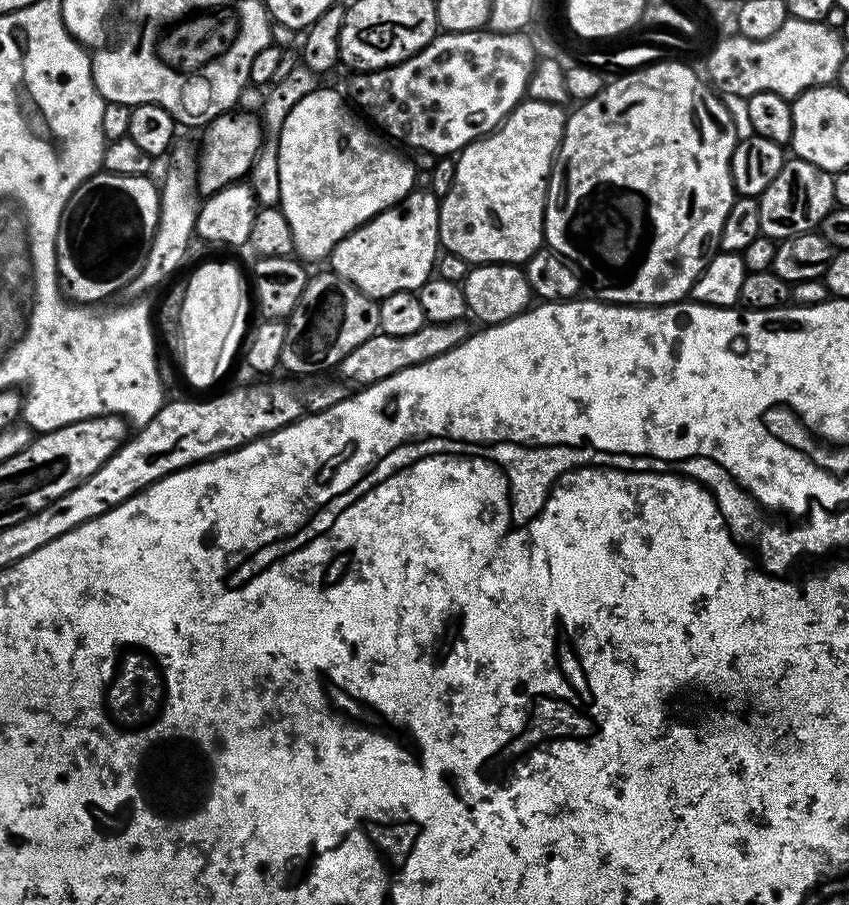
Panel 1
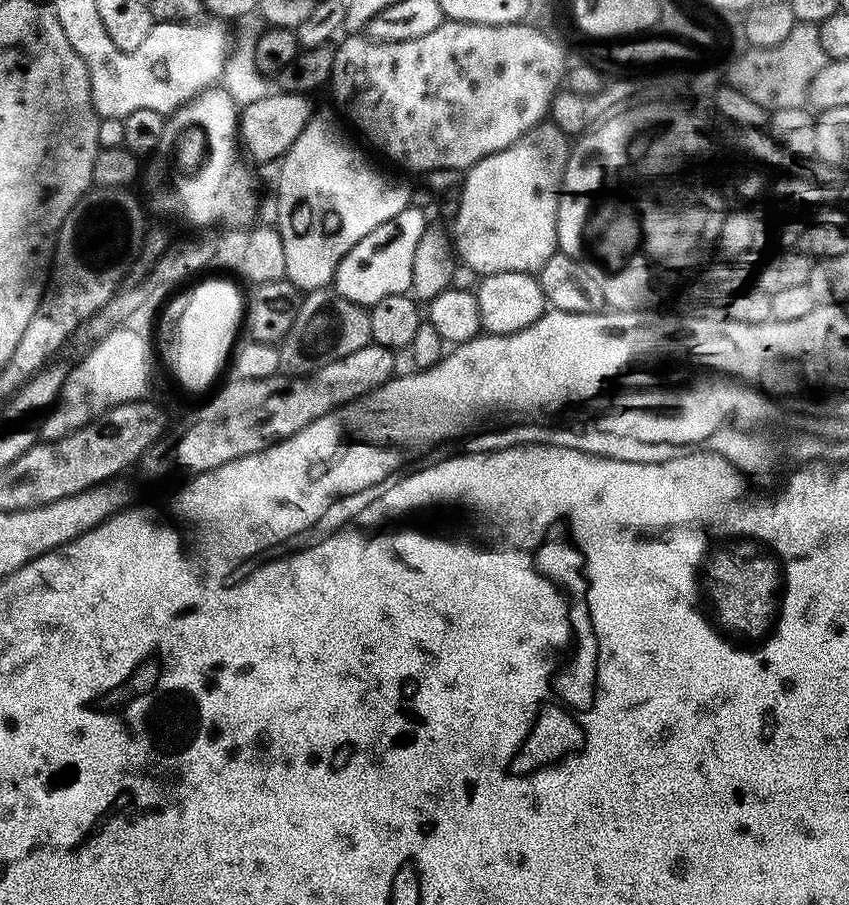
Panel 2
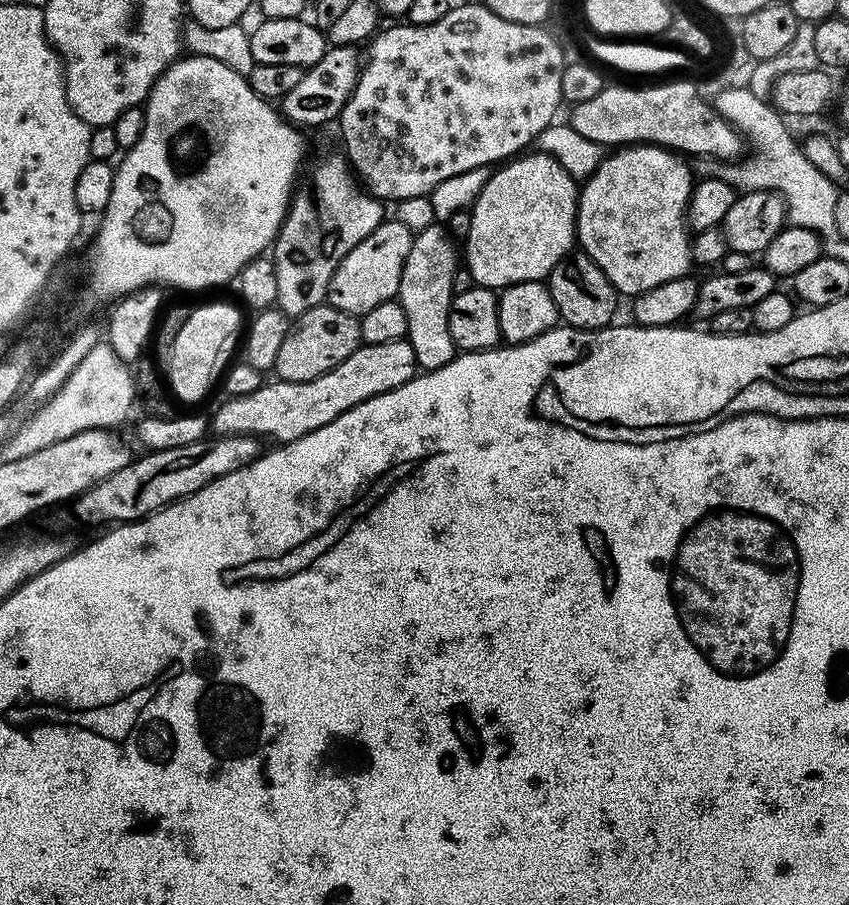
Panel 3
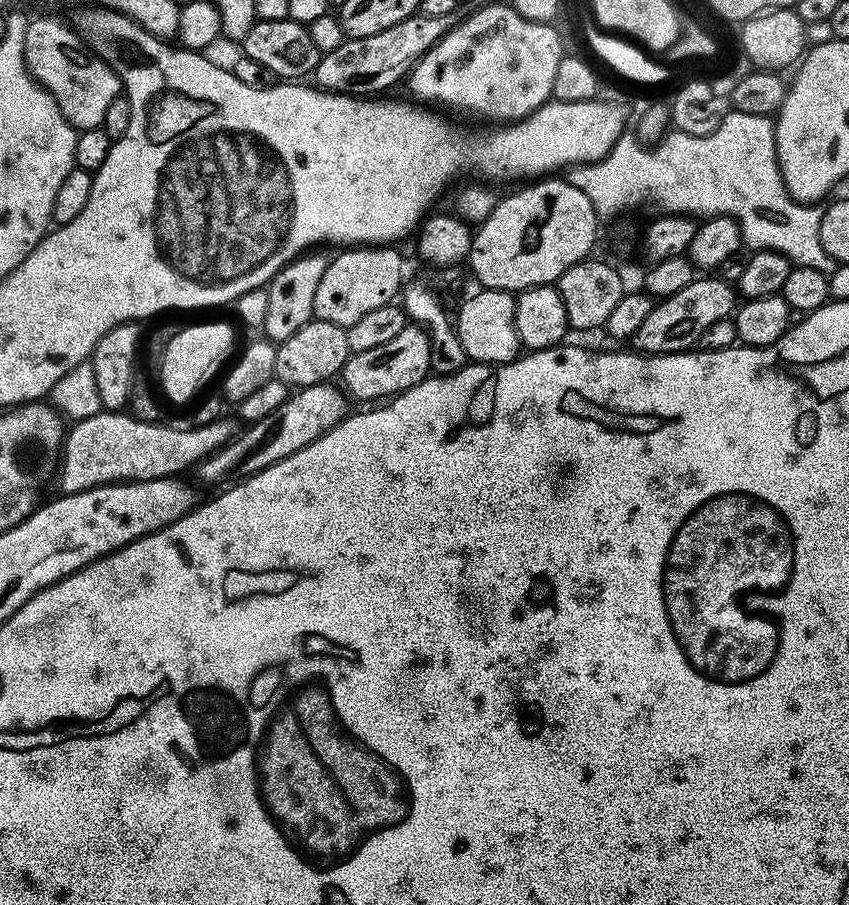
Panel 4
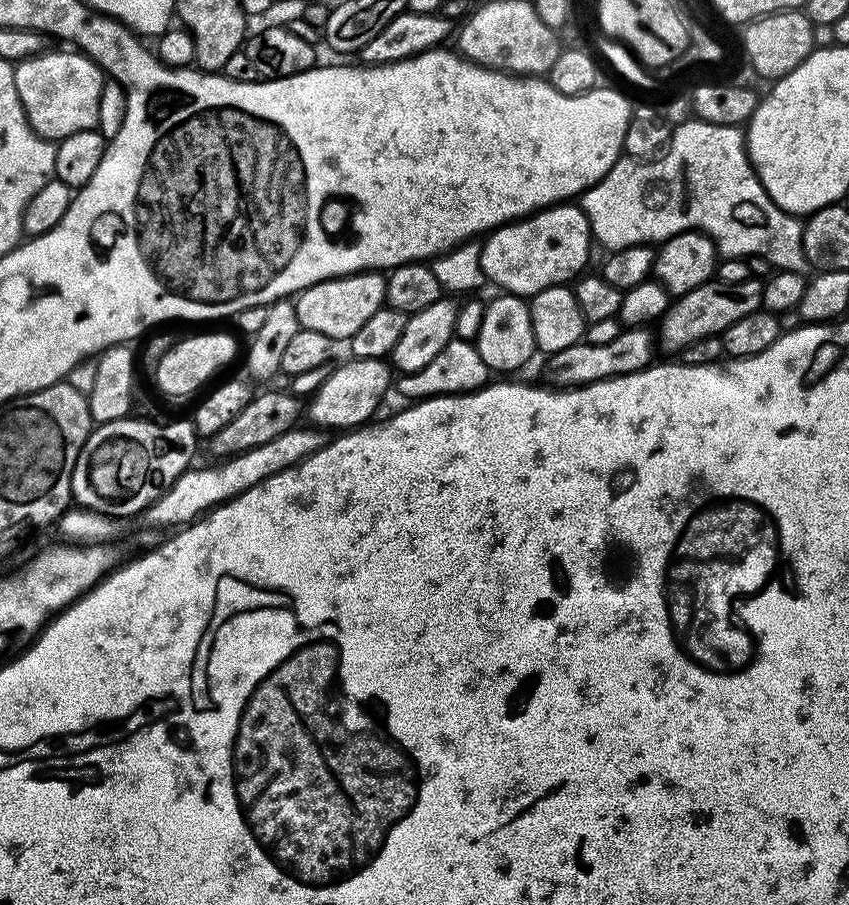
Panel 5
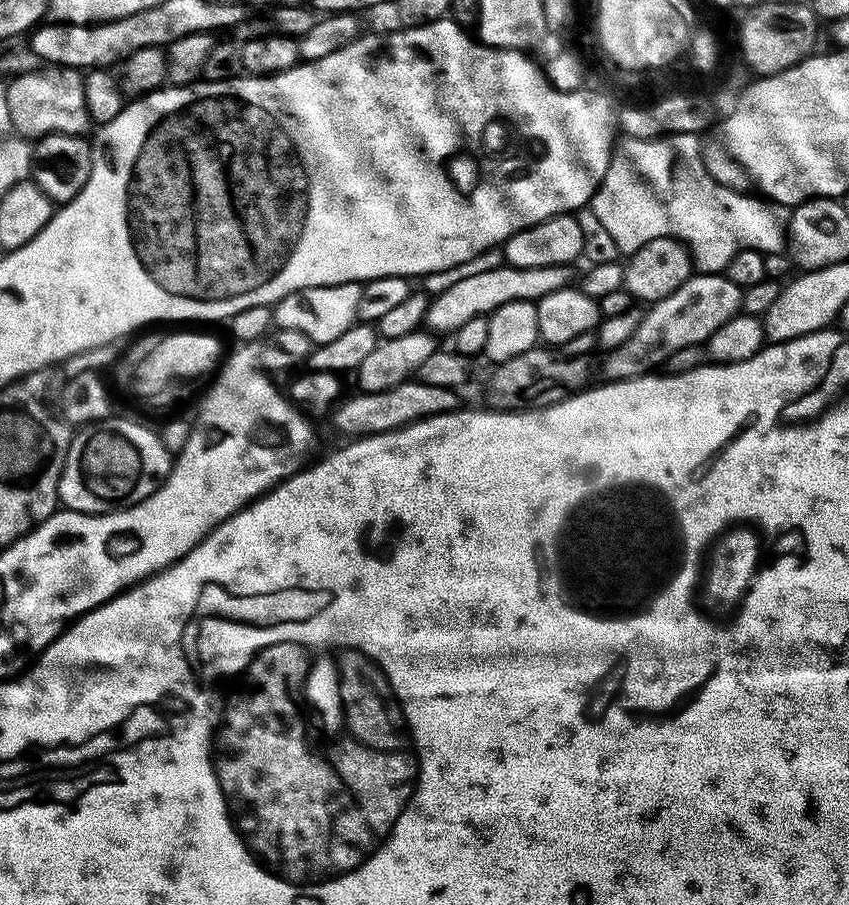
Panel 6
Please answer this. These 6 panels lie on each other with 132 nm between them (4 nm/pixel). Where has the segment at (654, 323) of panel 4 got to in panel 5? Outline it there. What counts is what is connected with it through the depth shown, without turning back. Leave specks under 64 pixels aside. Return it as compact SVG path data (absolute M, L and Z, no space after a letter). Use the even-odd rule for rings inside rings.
M628 326L613 340L600 340L597 344L581 342L566 350L558 350L547 357L549 385L557 389L574 388L581 384L593 384L599 380L609 380L615 376L625 376L641 372L657 359L658 340L653 329L648 326Z

